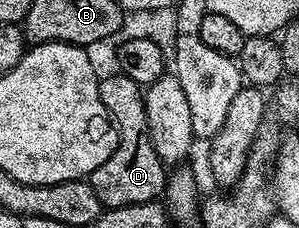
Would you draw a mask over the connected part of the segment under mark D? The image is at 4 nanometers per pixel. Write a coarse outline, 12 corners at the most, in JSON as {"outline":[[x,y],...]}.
{"outline":[[104,73],[101,104],[119,131],[91,174],[107,208],[156,201],[168,171],[149,136],[144,87]]}

